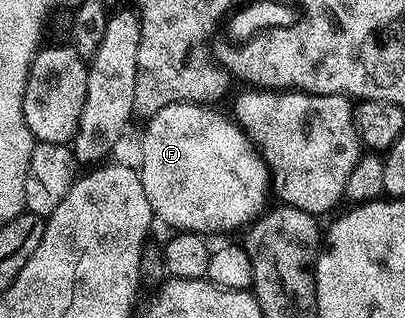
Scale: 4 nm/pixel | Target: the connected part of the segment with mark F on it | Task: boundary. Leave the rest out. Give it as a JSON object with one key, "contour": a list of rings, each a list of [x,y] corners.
{"contour":[[[172,103],[167,109],[148,116],[145,132],[141,135],[141,163],[139,174],[143,181],[143,193],[151,205],[154,216],[177,231],[233,231],[244,228],[266,210],[265,194],[271,191],[268,168],[260,158],[260,152],[236,122],[231,123],[212,106],[200,103]]]}

